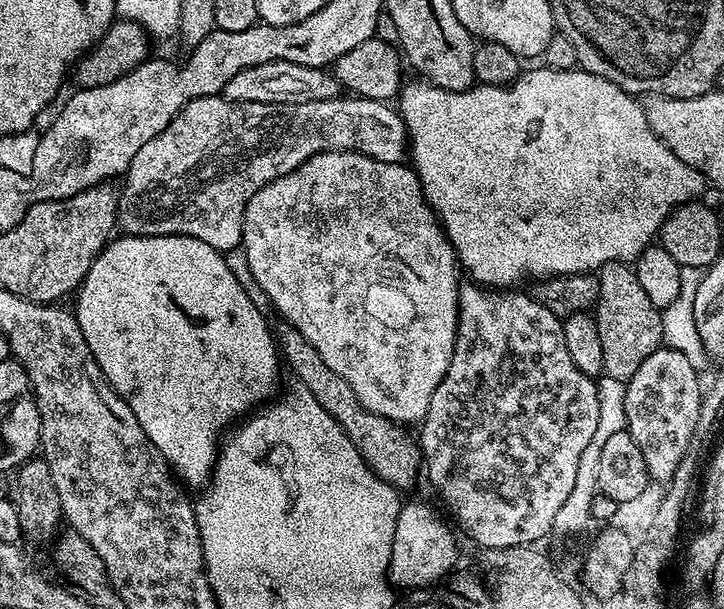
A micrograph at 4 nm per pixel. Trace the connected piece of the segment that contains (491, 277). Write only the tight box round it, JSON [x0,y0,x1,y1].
[398,66,698,290]

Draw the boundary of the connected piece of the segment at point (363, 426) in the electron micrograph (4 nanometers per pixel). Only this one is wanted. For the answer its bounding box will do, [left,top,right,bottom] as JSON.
[274,324,422,490]

